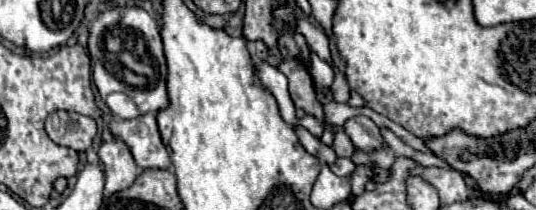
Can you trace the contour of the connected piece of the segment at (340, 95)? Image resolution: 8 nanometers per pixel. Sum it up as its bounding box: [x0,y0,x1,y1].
[331,70,351,102]

